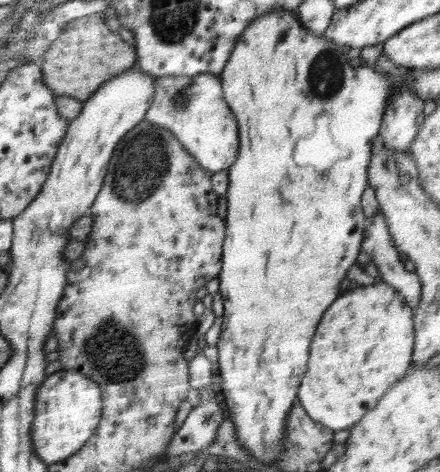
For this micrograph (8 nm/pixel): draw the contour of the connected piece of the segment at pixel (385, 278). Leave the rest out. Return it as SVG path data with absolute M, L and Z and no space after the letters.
M380 208L372 216L372 222L366 226L364 234L361 252L372 257L372 262L378 269L378 281L394 288L405 299L405 304L416 310L421 302L420 277L404 268L404 258L394 248Z

